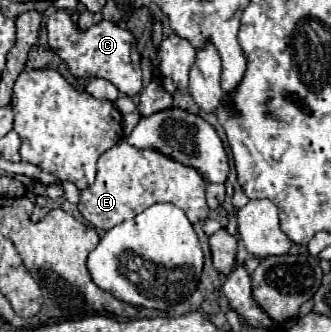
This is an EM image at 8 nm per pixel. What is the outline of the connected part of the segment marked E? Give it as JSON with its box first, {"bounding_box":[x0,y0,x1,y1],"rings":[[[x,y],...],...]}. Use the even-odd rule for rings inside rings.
{"bounding_box":[79,139,209,231],"rings":[[[121,139],[99,157],[97,179],[91,187],[81,191],[79,211],[95,229],[101,231],[109,231],[115,225],[137,217],[153,203],[173,203],[183,209],[191,223],[197,223],[209,217],[205,187],[207,181],[199,175],[199,171],[195,171],[195,167],[175,163],[175,159],[159,155],[159,151],[137,149]]]}

